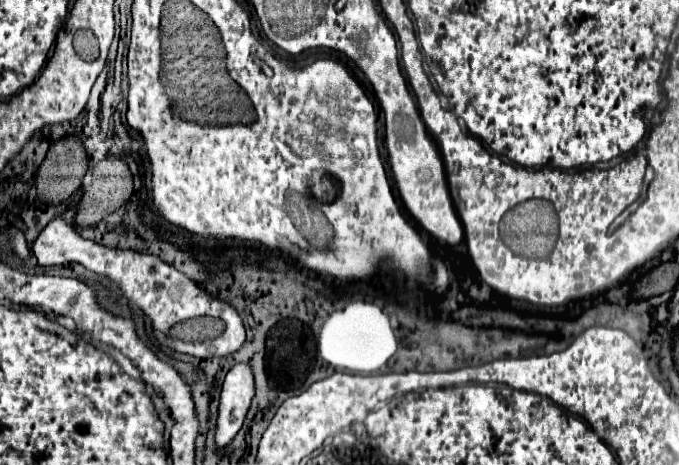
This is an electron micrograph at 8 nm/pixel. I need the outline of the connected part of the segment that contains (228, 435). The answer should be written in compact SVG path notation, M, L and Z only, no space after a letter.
M246 362L234 364L226 374L220 394L218 408L218 428L216 428L216 444L224 448L242 428L250 402L254 398L254 374L252 366Z

